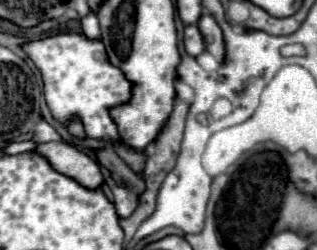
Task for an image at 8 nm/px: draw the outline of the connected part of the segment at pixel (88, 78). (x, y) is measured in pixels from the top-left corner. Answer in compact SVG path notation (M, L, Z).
M63 32L41 40L25 42L21 44L21 48L39 68L45 84L45 102L53 118L61 126L67 128L73 118L79 118L83 122L87 138L121 144L117 124L113 122L109 110L131 100L131 82L127 82L125 74L109 62L101 40L91 40L85 34L77 32Z

